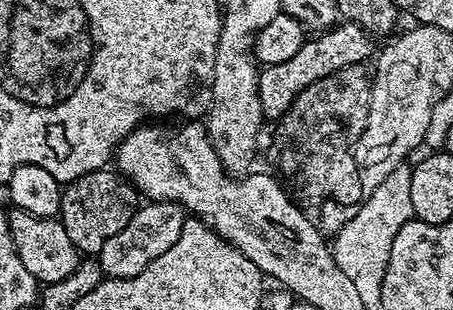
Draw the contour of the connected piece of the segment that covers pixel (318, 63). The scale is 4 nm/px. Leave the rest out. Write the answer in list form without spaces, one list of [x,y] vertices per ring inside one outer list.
[[[339,23],[330,31],[320,32],[312,36],[312,39],[304,40],[301,51],[293,55],[293,59],[285,59],[285,63],[268,65],[259,75],[259,98],[263,108],[264,118],[282,118],[288,107],[297,99],[297,95],[309,83],[317,79],[325,79],[325,75],[333,75],[333,71],[341,71],[341,67],[350,65],[362,65],[372,56],[371,41],[372,34],[366,33],[359,25],[350,23]]]

